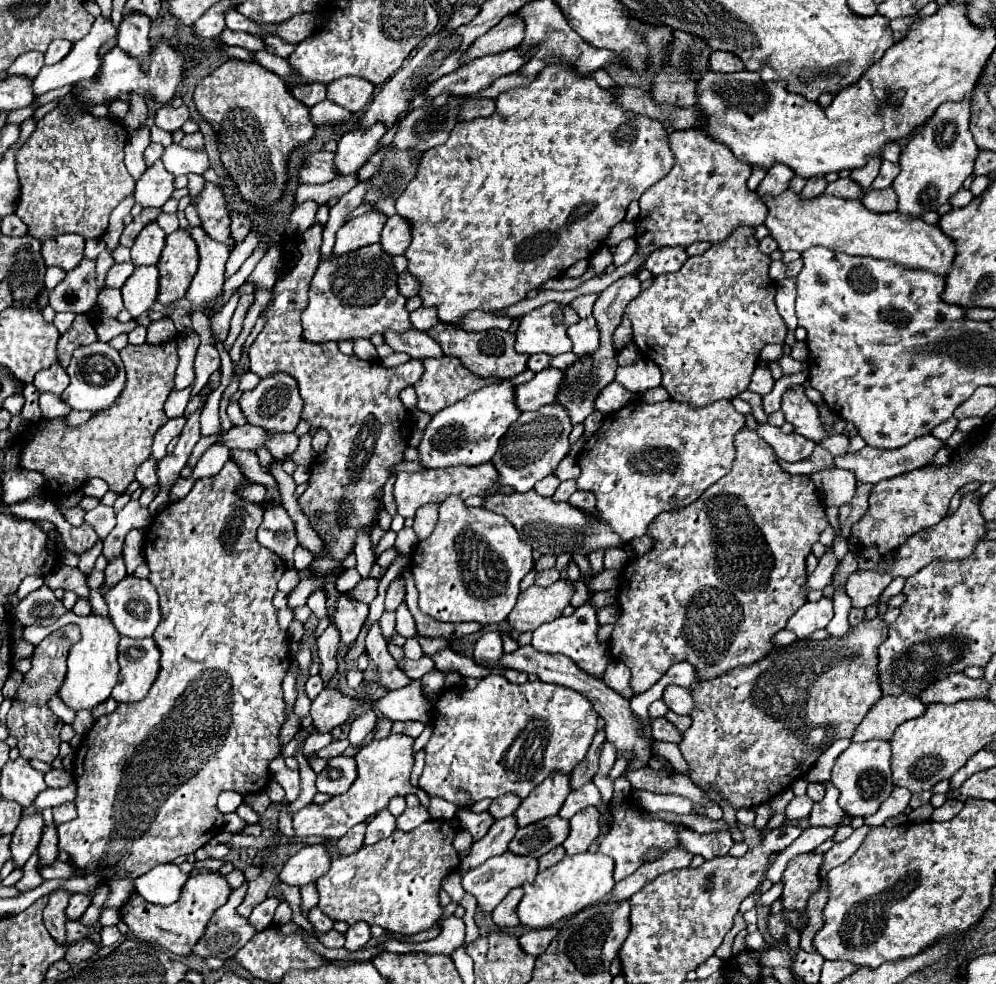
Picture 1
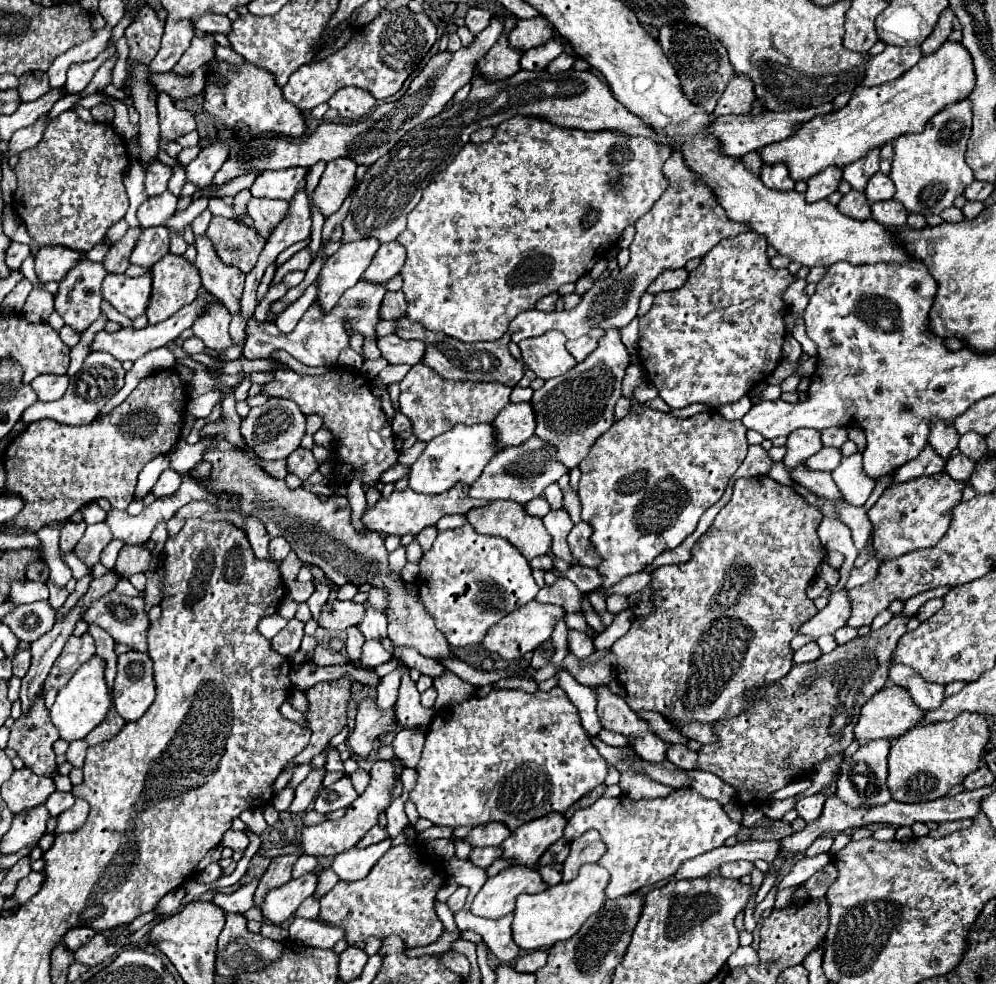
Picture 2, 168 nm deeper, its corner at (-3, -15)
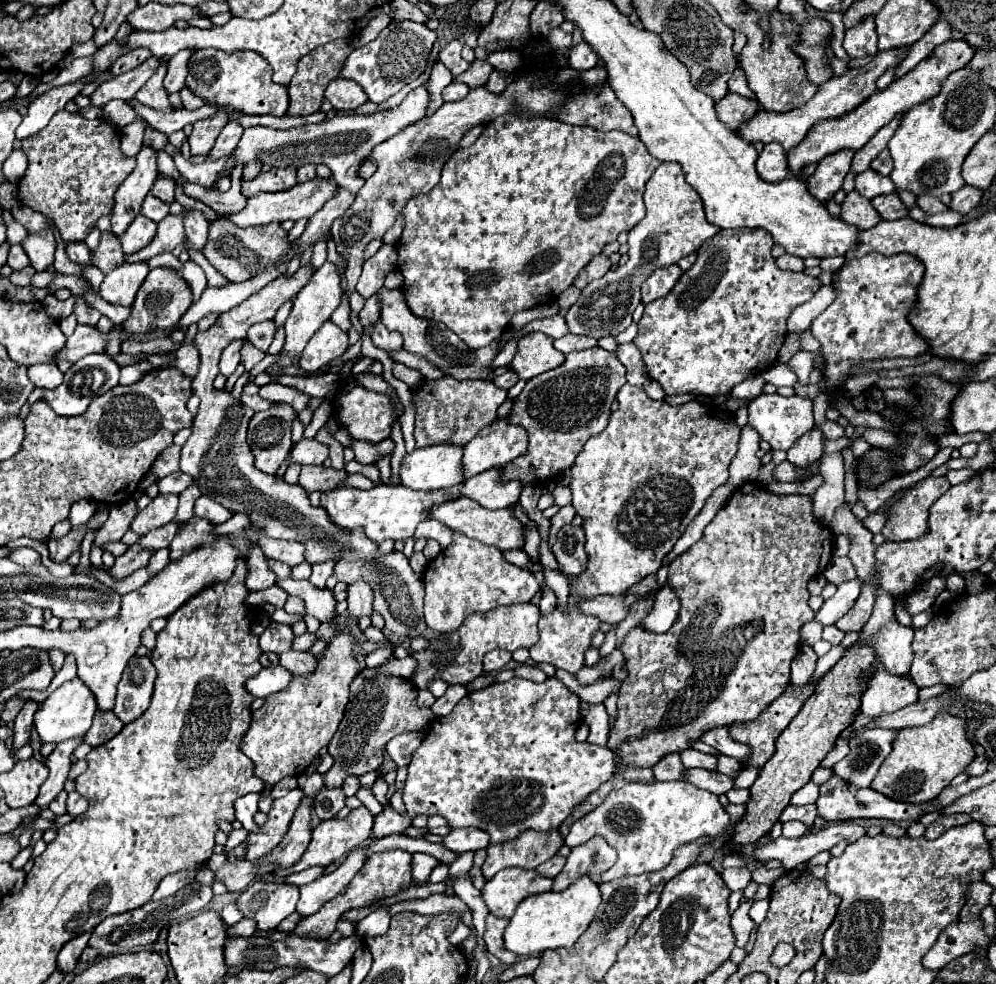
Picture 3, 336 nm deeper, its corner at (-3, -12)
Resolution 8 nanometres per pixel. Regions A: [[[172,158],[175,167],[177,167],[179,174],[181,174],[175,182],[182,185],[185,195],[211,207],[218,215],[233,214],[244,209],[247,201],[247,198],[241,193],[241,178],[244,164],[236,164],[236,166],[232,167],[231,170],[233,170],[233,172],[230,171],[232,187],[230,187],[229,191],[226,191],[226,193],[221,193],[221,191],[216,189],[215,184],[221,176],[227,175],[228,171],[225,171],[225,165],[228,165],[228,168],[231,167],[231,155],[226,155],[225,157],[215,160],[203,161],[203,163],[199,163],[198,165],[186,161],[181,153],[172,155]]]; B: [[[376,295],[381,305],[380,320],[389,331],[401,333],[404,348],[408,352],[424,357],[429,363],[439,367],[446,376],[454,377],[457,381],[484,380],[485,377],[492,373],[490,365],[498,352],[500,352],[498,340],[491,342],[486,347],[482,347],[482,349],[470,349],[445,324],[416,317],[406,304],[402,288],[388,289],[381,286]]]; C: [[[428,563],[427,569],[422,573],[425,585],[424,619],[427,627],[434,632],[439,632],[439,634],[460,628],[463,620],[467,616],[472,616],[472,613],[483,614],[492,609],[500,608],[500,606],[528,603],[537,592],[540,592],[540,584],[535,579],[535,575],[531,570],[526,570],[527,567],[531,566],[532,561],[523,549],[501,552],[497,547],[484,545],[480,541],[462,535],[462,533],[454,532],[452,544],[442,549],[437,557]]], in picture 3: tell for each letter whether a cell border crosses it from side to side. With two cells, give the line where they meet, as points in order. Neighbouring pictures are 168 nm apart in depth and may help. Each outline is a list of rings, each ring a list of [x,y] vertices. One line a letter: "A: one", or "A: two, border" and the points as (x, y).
A: two, border (181, 176), (204, 186), (214, 185)
B: one
C: two, border (503, 552), (502, 555), (509, 562), (525, 568)

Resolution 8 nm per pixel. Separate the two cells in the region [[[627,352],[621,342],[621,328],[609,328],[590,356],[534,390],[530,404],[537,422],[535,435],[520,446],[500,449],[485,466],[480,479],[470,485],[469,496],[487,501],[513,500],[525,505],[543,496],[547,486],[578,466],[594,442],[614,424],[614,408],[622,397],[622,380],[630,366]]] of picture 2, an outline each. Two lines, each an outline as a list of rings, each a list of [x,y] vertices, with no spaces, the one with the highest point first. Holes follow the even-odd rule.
[[[609,328],[590,356],[574,363],[565,374],[544,381],[539,390],[534,390],[530,404],[533,404],[537,422],[535,435],[555,448],[554,459],[561,461],[570,471],[587,457],[594,442],[614,424],[614,408],[622,397],[622,380],[630,366],[627,352],[625,344],[621,342],[621,328]]]
[[[536,435],[520,446],[500,449],[485,466],[480,479],[470,485],[469,496],[487,501],[513,500],[525,505],[530,500],[543,496],[547,486],[551,486],[570,471],[561,461],[554,459],[554,455],[555,448]]]

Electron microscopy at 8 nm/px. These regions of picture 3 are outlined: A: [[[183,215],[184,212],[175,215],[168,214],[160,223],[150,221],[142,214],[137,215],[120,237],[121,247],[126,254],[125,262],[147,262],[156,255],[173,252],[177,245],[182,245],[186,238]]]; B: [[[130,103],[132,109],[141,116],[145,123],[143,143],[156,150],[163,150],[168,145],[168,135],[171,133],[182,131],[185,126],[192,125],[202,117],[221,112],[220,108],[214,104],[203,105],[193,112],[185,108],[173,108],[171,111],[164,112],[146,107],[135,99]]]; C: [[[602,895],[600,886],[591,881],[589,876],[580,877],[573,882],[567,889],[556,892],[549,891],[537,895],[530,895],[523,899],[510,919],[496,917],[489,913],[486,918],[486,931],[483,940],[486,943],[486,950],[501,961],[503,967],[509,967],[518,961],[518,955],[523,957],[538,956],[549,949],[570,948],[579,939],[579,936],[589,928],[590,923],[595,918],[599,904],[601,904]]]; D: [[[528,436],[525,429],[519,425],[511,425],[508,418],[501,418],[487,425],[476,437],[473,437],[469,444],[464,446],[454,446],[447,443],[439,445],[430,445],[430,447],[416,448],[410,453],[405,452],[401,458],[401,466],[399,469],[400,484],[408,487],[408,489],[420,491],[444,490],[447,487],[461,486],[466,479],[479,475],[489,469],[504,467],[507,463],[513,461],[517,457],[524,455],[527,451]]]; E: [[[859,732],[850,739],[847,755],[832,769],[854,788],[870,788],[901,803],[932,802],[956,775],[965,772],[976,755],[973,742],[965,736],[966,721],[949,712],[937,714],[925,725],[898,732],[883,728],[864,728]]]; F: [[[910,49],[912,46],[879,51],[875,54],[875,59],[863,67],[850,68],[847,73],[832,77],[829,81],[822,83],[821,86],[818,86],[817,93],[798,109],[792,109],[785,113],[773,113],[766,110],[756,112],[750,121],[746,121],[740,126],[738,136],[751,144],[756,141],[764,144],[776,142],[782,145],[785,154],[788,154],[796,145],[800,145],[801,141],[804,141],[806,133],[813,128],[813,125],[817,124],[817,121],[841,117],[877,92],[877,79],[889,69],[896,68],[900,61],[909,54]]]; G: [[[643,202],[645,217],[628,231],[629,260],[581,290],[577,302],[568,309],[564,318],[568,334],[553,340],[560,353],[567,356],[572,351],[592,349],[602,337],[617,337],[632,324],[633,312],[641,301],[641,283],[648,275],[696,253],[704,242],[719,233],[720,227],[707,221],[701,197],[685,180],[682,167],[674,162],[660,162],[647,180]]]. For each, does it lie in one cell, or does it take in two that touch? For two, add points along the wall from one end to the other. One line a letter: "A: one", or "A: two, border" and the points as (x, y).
A: two, border (158, 223), (155, 235), (149, 242), (142, 248), (126, 254)
B: two, border (144, 121), (146, 120), (167, 136)
C: two, border (510, 920), (502, 933), (502, 941), (506, 949), (517, 955)
D: two, border (464, 446), (460, 463), (465, 480)
E: two, border (896, 731), (891, 748), (881, 761), (879, 771), (870, 782), (870, 787)
F: one
G: two, border (569, 332), (593, 336), (597, 340)

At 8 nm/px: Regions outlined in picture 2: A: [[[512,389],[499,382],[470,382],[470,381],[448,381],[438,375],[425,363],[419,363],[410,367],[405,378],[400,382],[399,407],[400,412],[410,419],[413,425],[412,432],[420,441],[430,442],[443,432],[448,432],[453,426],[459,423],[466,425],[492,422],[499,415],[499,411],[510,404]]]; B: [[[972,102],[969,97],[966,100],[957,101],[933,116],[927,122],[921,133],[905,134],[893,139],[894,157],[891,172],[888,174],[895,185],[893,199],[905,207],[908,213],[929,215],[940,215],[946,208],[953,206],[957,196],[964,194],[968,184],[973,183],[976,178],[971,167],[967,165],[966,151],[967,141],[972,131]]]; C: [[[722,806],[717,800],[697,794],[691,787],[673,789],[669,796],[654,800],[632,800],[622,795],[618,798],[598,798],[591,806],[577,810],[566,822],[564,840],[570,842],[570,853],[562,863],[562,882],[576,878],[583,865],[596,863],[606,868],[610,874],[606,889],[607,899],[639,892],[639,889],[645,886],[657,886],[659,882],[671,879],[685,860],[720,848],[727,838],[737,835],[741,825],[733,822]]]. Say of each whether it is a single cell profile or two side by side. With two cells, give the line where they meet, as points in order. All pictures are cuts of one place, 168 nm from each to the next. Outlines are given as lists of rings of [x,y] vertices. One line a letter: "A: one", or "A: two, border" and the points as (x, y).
A: one
B: one
C: two, border (570, 842), (585, 831), (592, 828), (595, 829), (605, 846), (603, 855), (595, 862)

